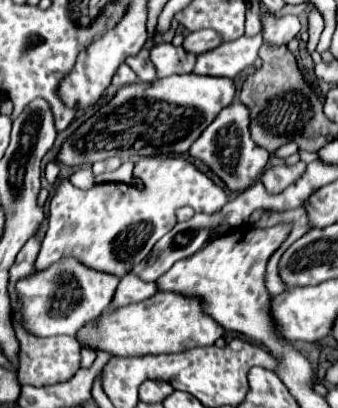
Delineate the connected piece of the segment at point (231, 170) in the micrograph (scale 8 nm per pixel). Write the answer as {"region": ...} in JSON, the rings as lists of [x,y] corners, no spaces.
{"region":[[[236,99],[234,105],[228,105],[226,109],[222,109],[222,113],[218,113],[216,121],[210,123],[190,147],[190,155],[204,161],[234,193],[248,189],[256,181],[256,177],[260,177],[260,173],[268,163],[268,151],[258,147],[250,139],[248,125],[250,125],[250,111]]]}

